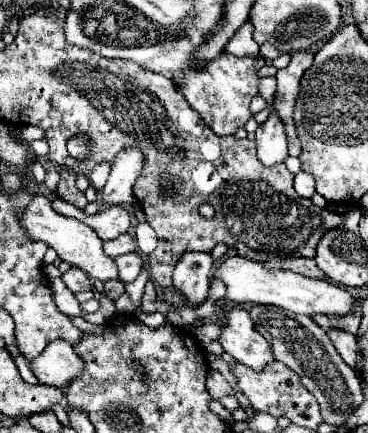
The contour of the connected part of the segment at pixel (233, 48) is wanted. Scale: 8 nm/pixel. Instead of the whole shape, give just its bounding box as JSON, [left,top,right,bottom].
[225,20,259,56]

